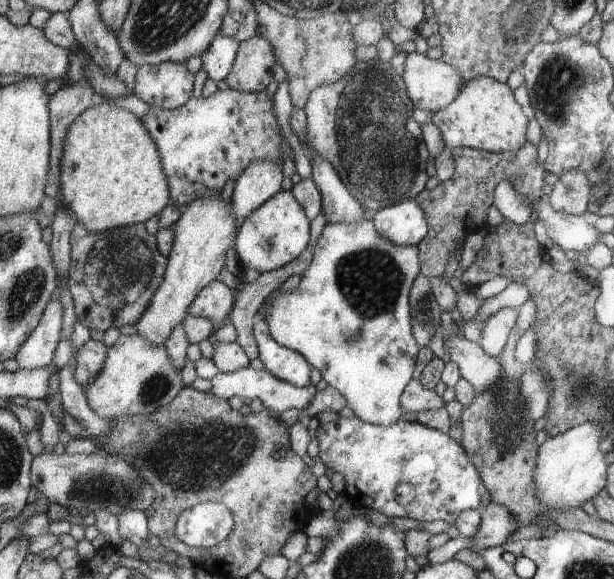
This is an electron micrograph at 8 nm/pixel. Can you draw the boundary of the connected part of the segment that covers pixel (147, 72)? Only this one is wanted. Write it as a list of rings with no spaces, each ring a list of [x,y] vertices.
[[[180,63],[142,65],[137,67],[134,94],[150,107],[174,110],[193,96],[194,77]]]

